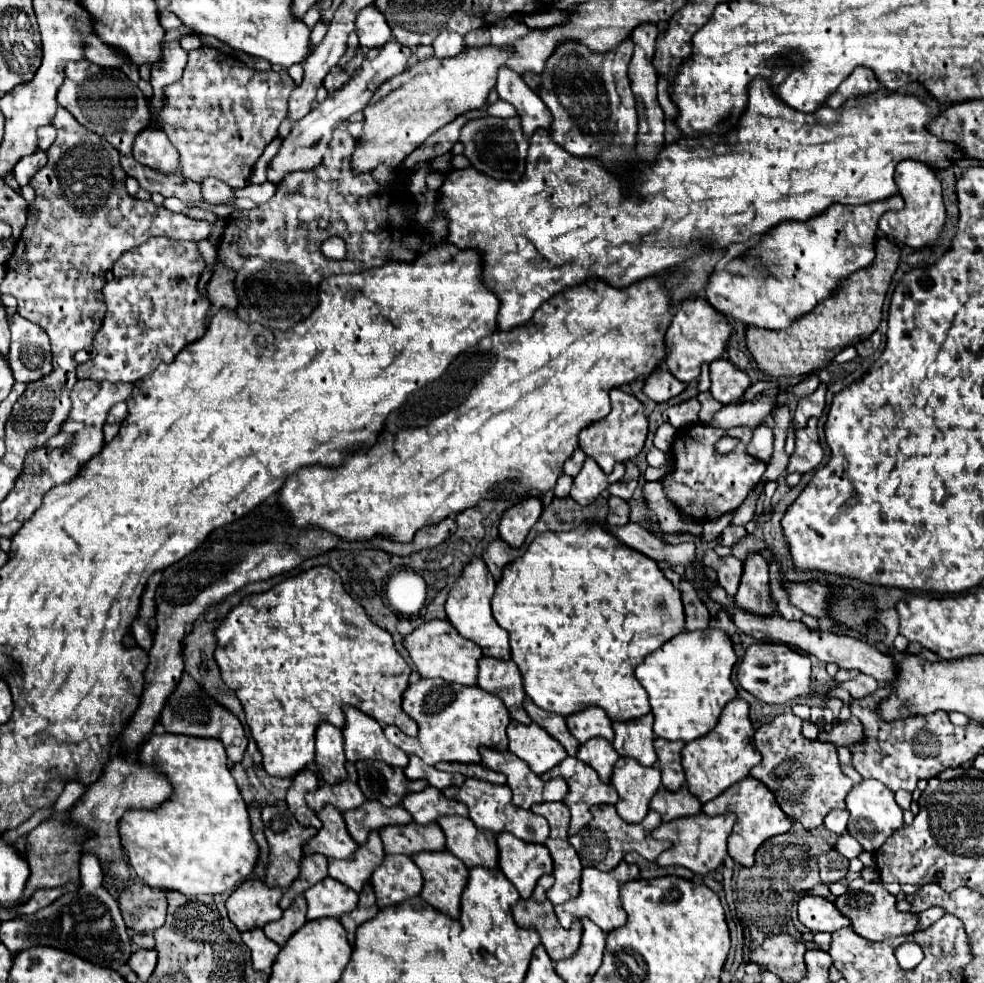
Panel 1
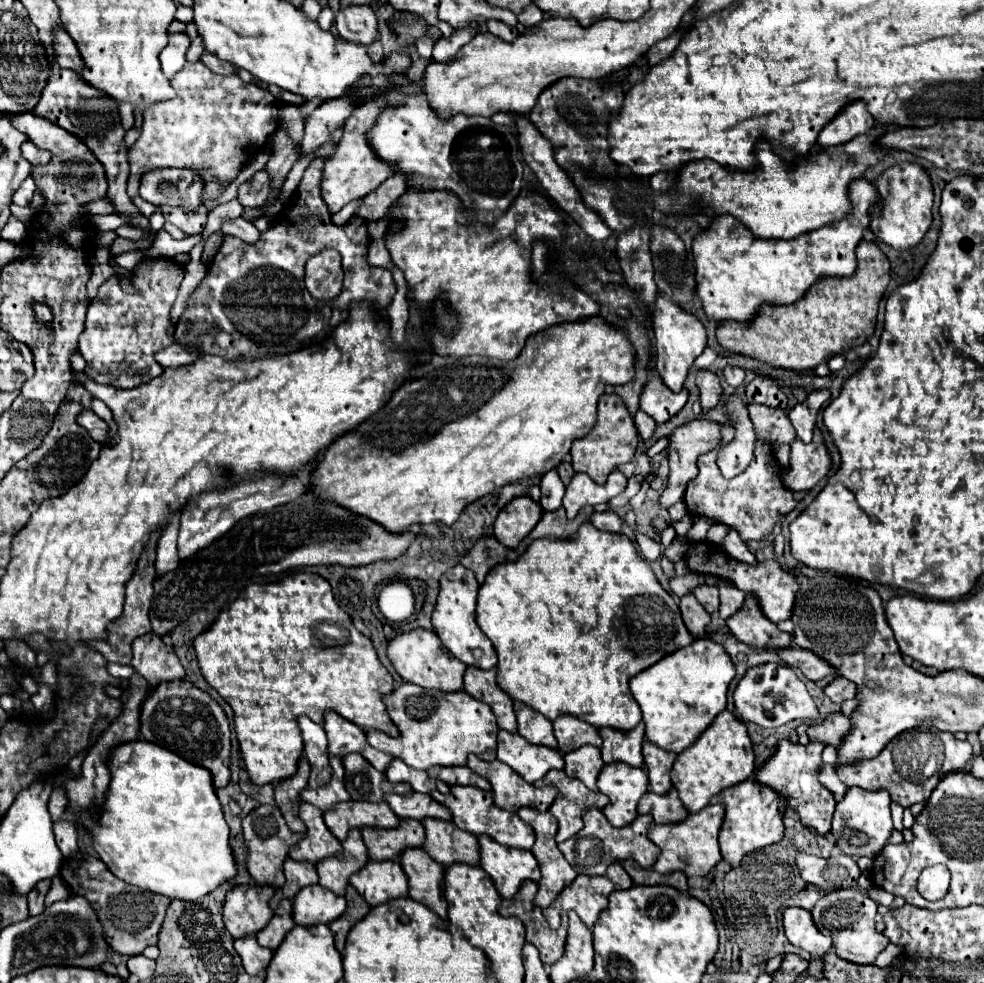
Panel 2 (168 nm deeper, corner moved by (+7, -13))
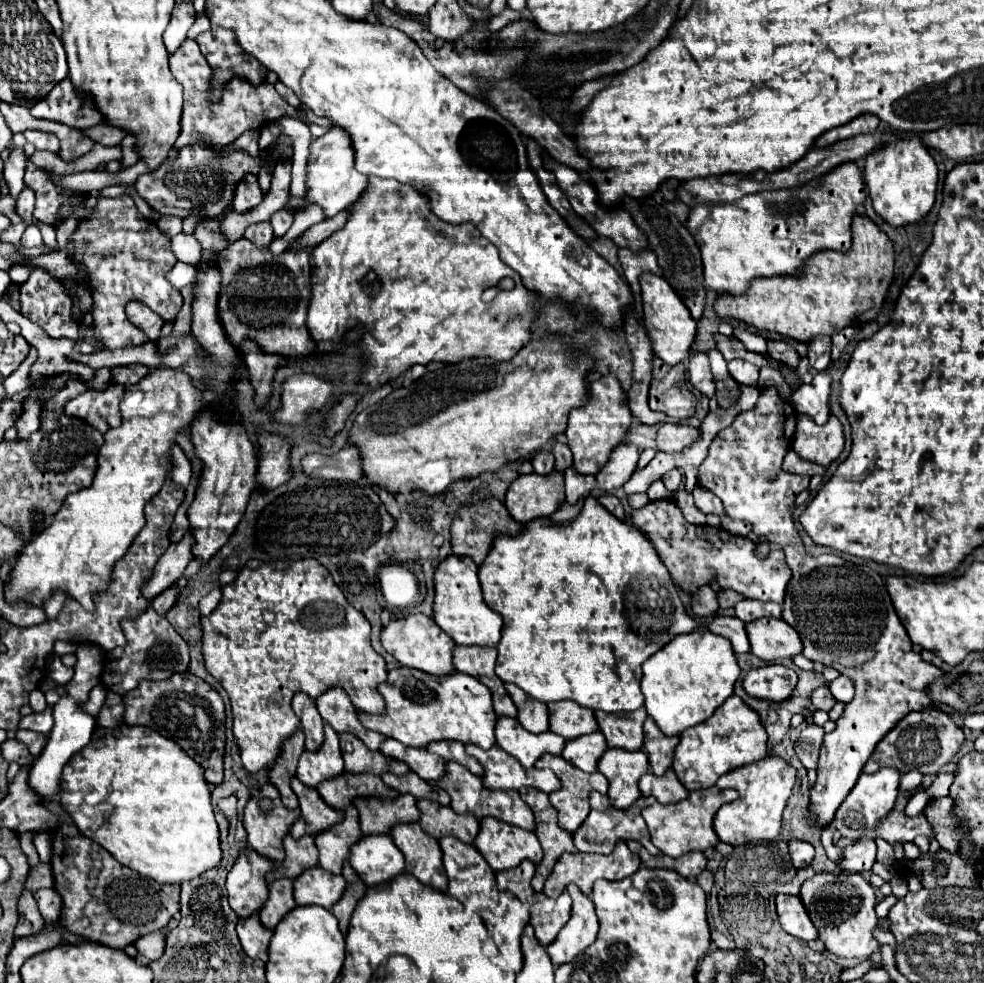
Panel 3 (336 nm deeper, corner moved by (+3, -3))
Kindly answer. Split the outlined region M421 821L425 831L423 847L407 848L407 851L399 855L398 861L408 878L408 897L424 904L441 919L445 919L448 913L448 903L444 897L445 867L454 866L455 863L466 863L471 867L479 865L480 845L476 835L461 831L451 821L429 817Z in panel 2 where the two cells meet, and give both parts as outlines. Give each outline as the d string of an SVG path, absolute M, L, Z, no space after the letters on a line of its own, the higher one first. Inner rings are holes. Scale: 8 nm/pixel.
M429 817L421 821L425 831L423 850L437 863L443 867L455 863L479 865L480 845L476 835L461 831L451 821Z
M407 848L398 859L408 878L408 897L436 912L441 919L448 913L444 897L445 867L420 848Z

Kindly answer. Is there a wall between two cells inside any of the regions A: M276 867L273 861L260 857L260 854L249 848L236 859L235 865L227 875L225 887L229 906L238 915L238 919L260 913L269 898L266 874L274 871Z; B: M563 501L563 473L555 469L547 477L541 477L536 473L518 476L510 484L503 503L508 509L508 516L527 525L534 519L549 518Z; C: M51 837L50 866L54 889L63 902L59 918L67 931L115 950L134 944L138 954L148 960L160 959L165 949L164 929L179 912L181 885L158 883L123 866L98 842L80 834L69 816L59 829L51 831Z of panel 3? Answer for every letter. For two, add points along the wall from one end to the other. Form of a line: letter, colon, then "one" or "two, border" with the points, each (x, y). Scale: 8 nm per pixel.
A: one
B: one
C: two, border (163, 930), (152, 931), (140, 937), (134, 944)

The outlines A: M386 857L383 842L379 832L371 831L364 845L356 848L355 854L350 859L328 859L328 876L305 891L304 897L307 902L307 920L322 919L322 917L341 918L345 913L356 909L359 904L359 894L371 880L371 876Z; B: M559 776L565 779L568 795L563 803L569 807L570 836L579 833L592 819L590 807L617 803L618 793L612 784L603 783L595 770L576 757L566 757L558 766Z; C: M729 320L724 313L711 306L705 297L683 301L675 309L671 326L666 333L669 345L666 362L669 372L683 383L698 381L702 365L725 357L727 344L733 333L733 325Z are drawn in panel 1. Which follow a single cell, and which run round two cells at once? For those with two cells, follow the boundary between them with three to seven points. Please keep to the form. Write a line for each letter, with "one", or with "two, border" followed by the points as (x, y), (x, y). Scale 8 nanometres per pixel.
A: two, border (327, 876), (331, 876), (349, 886), (358, 894)
B: one
C: one

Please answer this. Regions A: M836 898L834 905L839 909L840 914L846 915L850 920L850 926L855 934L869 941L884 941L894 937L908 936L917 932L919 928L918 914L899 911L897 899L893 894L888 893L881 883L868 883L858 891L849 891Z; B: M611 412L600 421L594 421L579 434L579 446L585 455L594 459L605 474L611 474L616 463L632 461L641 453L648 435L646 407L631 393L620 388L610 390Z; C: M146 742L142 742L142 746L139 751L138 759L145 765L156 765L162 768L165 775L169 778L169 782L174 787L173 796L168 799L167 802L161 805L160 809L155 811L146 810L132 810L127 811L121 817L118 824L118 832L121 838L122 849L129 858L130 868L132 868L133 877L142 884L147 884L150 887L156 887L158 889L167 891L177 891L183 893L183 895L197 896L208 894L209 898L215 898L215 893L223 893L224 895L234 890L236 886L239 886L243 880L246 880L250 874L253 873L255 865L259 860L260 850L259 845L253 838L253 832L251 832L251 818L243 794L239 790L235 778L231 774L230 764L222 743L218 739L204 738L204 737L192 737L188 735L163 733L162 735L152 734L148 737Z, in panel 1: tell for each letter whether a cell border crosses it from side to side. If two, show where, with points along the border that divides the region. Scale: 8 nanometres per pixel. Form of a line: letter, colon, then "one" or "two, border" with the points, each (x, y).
A: one
B: one
C: one

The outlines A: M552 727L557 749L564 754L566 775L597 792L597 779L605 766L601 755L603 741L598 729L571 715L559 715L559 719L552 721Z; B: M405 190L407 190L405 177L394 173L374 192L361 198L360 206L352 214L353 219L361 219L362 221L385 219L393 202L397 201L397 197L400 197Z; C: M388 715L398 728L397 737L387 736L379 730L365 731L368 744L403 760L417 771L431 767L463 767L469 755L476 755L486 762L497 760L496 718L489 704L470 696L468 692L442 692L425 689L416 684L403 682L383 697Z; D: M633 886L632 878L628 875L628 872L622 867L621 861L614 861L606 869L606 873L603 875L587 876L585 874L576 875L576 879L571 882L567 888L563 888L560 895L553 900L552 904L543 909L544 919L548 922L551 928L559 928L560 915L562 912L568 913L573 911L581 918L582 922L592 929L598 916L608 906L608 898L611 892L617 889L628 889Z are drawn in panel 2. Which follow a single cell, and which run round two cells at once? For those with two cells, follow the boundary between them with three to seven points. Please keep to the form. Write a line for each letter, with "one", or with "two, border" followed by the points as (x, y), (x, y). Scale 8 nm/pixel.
A: two, border (600, 749), (595, 745), (584, 744), (564, 754)
B: one
C: one
D: one

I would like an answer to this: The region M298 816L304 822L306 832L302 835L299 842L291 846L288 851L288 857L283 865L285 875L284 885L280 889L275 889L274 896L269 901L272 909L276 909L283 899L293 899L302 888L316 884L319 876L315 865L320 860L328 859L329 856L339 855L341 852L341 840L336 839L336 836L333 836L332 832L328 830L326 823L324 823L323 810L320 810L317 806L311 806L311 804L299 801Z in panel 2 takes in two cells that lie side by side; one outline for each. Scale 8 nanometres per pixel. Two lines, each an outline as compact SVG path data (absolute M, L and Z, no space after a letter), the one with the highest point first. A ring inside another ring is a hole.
M298 803L298 816L306 826L306 832L297 844L291 846L288 857L316 865L322 859L339 855L341 840L336 839L324 823L323 810L311 804Z
M287 857L283 865L285 881L283 887L275 889L274 896L269 901L272 909L276 909L283 899L293 899L302 888L316 884L319 876L316 866L305 861L296 861Z

